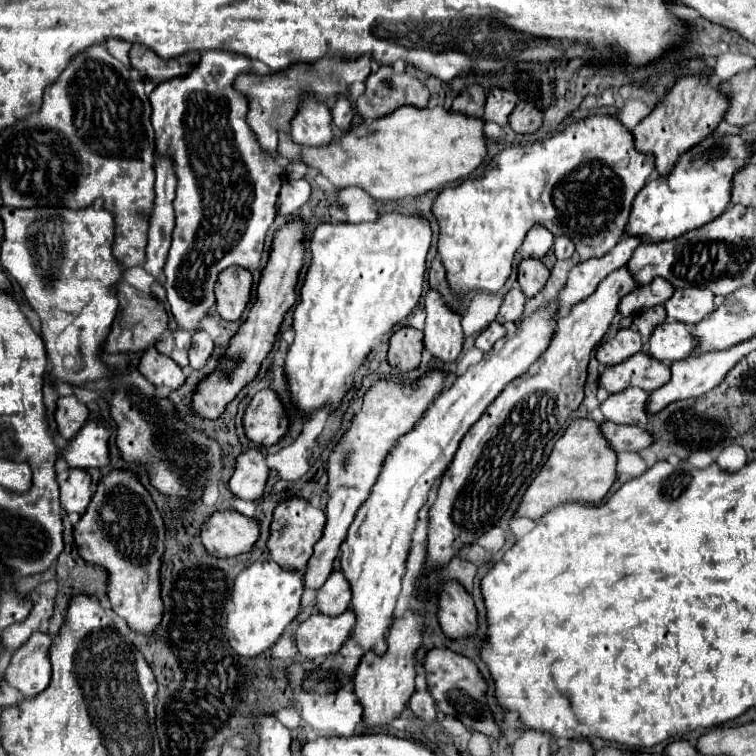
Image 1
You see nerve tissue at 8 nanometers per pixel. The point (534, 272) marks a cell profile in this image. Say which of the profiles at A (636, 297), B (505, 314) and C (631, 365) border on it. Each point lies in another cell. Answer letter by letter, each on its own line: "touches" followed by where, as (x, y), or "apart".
A: apart
B: touches (523, 292)
C: apart

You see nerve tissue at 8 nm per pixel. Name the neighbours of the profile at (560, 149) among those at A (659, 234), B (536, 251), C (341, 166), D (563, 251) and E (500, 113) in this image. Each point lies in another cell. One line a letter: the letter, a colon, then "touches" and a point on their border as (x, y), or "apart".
A: touches (630, 209)
B: touches (532, 227)
C: touches (453, 183)
D: touches (570, 239)
E: apart

